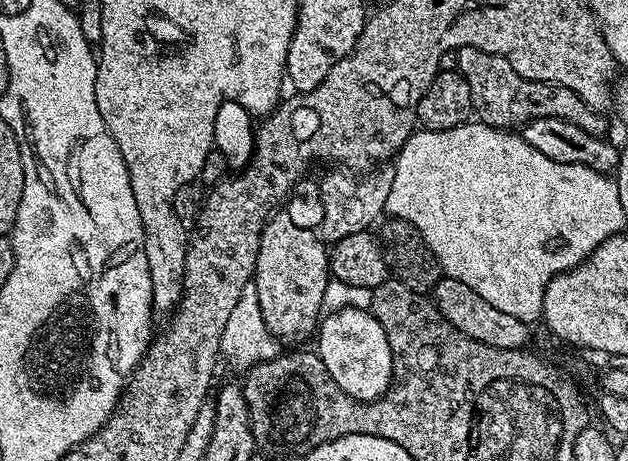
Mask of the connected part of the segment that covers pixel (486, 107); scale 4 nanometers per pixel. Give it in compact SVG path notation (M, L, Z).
M463 46L455 53L456 71L471 86L473 111L476 119L488 122L494 128L517 130L535 118L563 118L587 134L604 137L605 119L602 113L589 108L570 88L558 84L548 84L542 80L523 78L502 56L492 56L490 52L479 50L475 46Z

